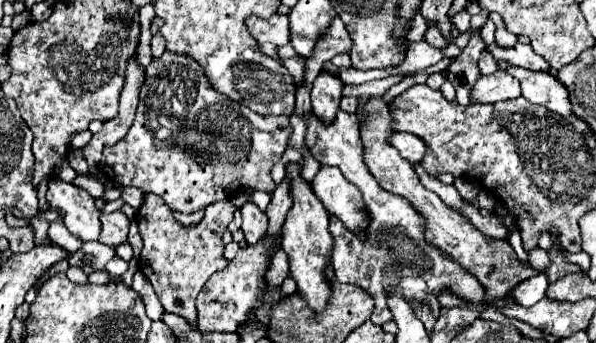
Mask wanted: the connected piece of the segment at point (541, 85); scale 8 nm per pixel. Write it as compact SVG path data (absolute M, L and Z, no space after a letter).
M507 67L509 75L513 75L521 83L521 95L537 105L543 105L549 111L559 115L573 115L569 107L569 93L557 79L545 71L529 71L523 67Z

